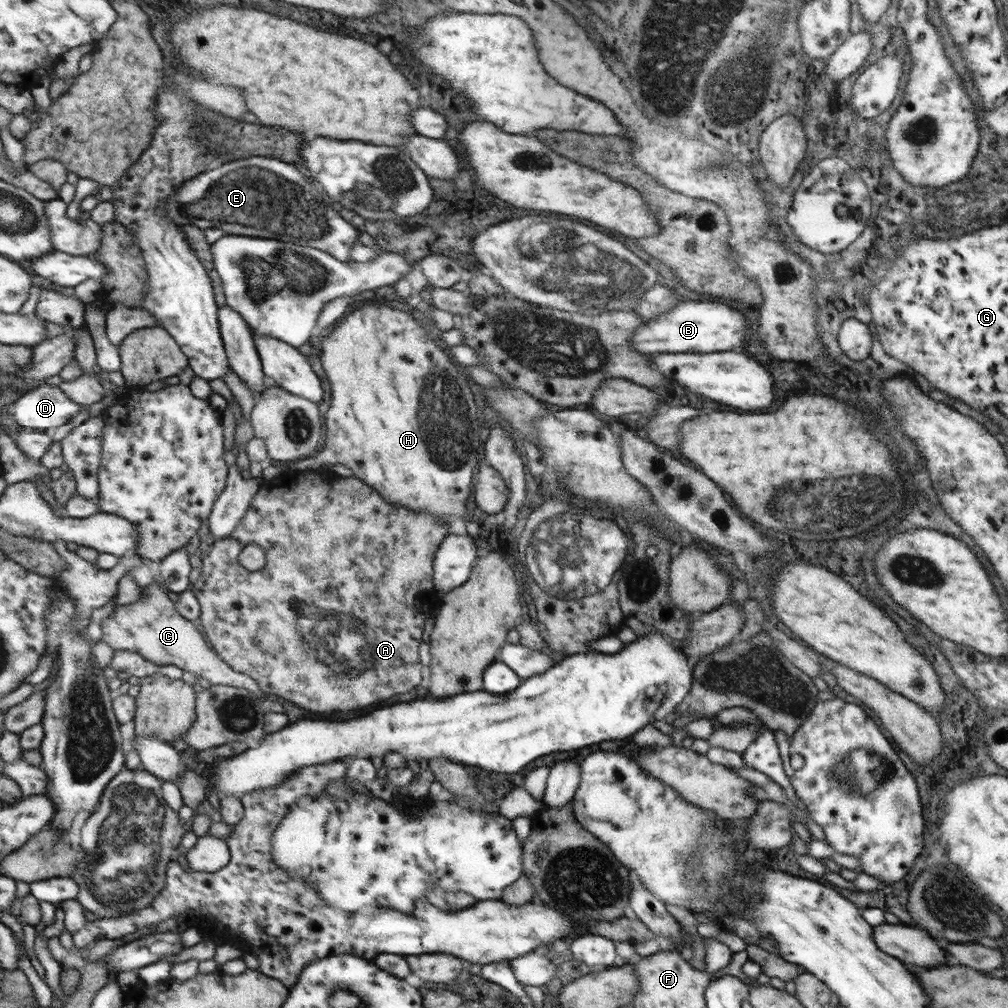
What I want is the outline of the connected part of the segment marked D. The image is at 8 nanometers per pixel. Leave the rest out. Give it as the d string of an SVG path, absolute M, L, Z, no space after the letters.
M45 384L22 395L9 405L20 429L52 432L68 424L83 409L60 385Z

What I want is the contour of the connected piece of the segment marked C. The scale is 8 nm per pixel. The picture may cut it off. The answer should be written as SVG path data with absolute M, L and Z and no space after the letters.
M158 582L150 586L140 602L117 607L110 618L102 622L102 630L102 639L116 651L140 653L158 666L179 666L189 677L192 674L200 674L214 685L246 688L256 692L262 699L266 699L268 695L256 679L232 668L218 654L199 622L190 620L182 612L178 612L176 603L170 600L168 591Z

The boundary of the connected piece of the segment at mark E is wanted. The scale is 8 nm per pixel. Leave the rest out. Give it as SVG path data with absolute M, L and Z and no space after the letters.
M265 156L247 157L202 173L185 188L178 189L178 195L170 197L166 210L174 222L184 226L196 224L203 229L220 228L232 235L278 238L325 250L344 262L350 261L350 248L358 234L350 224L349 214L334 210L332 204L324 200L324 193L318 192L318 188L304 178L296 164Z

